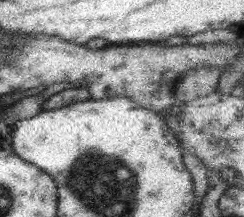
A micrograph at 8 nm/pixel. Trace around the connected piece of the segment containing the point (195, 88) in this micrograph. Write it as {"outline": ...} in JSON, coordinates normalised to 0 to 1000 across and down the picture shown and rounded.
{"outline":[[[873,304],[783,313],[746,359],[730,359],[713,415],[717,452],[754,475],[836,433],[869,433],[885,415],[902,341],[898,313]]]}

